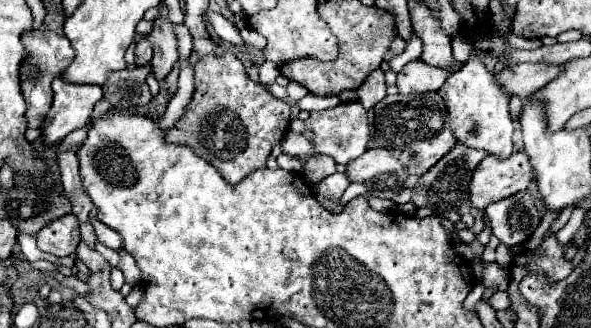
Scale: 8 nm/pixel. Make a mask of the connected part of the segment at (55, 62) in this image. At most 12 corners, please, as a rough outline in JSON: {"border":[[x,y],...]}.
{"border":[[41,28],[21,40],[27,126],[41,128],[51,82],[73,58],[63,34]]}

